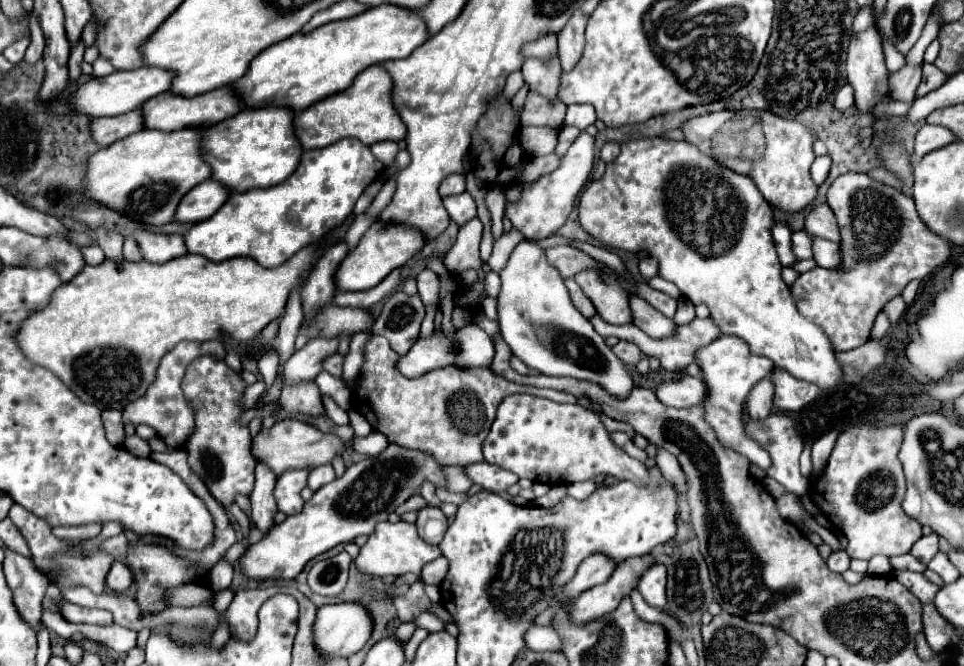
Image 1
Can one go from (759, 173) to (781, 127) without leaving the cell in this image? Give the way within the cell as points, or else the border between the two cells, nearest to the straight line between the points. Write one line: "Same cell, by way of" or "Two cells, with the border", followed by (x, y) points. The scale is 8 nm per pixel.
Same cell, by way of (758, 171), (762, 165)

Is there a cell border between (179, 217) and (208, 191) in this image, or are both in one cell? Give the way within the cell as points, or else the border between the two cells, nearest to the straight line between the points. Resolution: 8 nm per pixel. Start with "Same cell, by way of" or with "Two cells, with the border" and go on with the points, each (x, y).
Same cell, by way of (216, 200), (211, 191)

